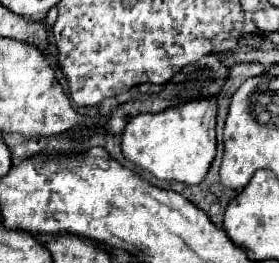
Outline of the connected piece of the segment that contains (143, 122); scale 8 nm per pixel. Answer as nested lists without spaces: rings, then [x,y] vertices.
[[[215,99],[191,101],[155,115],[137,115],[129,121],[129,125],[123,131],[121,151],[125,159],[149,171],[161,181],[179,181],[185,185],[197,185],[203,181],[215,157],[217,149],[215,115],[217,115]]]

